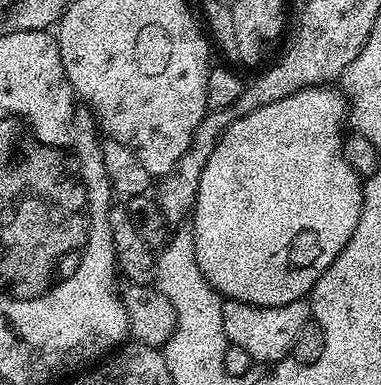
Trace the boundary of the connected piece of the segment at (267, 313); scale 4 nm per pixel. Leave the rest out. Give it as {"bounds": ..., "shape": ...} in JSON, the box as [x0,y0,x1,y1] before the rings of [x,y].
{"bounds":[221,298,312,364],"shape":[[[228,298],[221,308],[221,324],[225,324],[228,343],[249,352],[251,361],[255,364],[284,361],[297,340],[297,332],[301,332],[301,328],[305,328],[305,324],[309,321],[312,321],[311,304],[307,300],[280,306],[258,306]]]}

